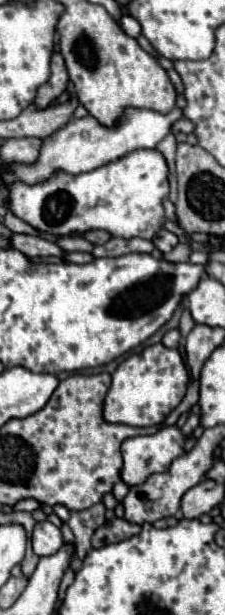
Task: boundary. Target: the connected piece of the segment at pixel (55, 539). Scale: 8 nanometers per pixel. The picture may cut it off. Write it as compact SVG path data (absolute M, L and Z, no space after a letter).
M44 520L44 522L38 522L34 526L34 532L32 532L32 548L34 548L34 552L38 556L56 554L56 550L60 550L62 544L64 544L62 532L52 522Z

